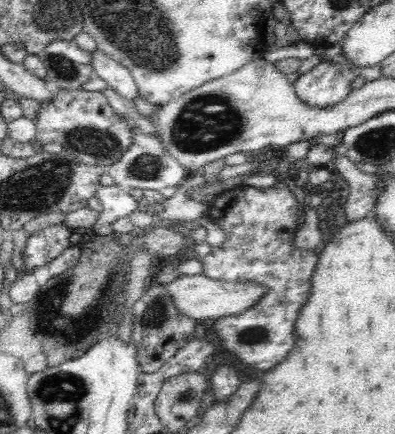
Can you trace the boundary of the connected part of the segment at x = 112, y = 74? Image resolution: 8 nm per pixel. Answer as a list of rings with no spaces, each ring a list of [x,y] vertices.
[[[100,50],[92,52],[90,55],[92,55],[94,75],[104,79],[108,87],[113,88],[126,100],[132,101],[134,98],[138,98],[138,87],[130,71],[125,66],[112,60]]]

